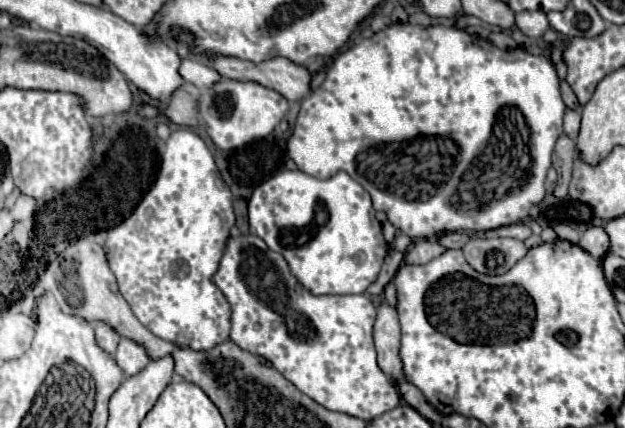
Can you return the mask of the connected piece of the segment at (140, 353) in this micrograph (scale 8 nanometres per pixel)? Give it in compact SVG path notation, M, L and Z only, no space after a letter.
M122 338L116 350L116 362L118 366L124 370L126 376L134 376L136 372L140 372L148 362L150 356L146 352L146 348L138 342L134 342L132 338Z

